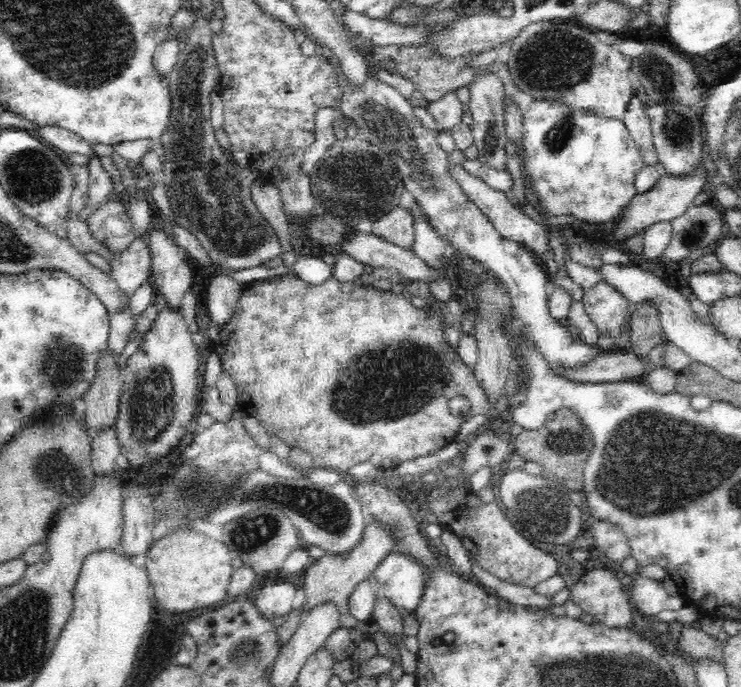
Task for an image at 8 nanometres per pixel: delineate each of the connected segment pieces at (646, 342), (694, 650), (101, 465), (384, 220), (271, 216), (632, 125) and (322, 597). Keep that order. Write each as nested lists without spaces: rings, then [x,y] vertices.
[[[640,302],[628,318],[630,350],[647,361],[648,353],[658,343],[664,343],[664,336],[656,307],[651,302]]]
[[[691,624],[682,627],[677,638],[679,648],[683,650],[684,656],[692,661],[701,658],[720,661],[723,664],[723,644],[720,640],[708,635],[702,629],[696,629]]]
[[[110,426],[108,430],[100,430],[91,440],[91,466],[94,473],[97,476],[113,474],[117,470],[116,460],[121,454],[115,427]]]
[[[399,205],[373,222],[371,232],[400,249],[413,251],[415,240],[413,222],[412,213]]]
[[[258,177],[252,182],[250,190],[258,211],[276,229],[282,251],[293,252],[292,239],[290,239],[290,225],[288,225],[288,217],[284,213],[284,205],[282,205],[282,197],[280,197],[278,187],[272,185],[266,179]]]
[[[634,88],[629,110],[622,118],[622,122],[626,125],[626,129],[630,131],[634,142],[637,143],[643,163],[646,166],[652,166],[658,162],[658,157],[654,148],[650,120],[647,118],[646,111],[643,108],[642,100],[640,100]]]
[[[368,522],[365,533],[362,534],[362,540],[352,553],[342,557],[336,557],[334,554],[326,554],[319,558],[305,570],[304,576],[304,598],[306,602],[302,604],[302,612],[310,612],[321,605],[334,605],[339,612],[339,628],[353,629],[354,627],[364,627],[364,624],[358,622],[350,614],[348,602],[356,586],[363,580],[368,579],[369,574],[374,573],[375,568],[382,562],[382,559],[395,550],[390,546],[390,538],[386,536],[386,530],[382,526]]]

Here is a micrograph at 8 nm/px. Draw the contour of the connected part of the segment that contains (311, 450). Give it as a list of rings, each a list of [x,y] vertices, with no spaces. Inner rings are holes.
[[[295,274],[276,275],[250,282],[236,303],[234,316],[221,326],[219,339],[213,343],[213,349],[220,355],[223,370],[228,371],[238,389],[238,410],[254,416],[270,436],[277,436],[290,447],[290,450],[300,448],[311,455],[316,466],[343,475],[360,462],[370,462],[378,469],[391,471],[402,462],[433,456],[442,451],[442,448],[449,446],[450,442],[455,442],[460,424],[466,422],[466,418],[474,418],[478,414],[484,414],[488,418],[491,416],[498,418],[504,412],[512,411],[513,405],[506,399],[504,391],[498,399],[490,399],[488,391],[477,381],[475,369],[466,365],[460,359],[457,349],[446,342],[444,321],[438,307],[428,308],[426,304],[424,308],[418,310],[410,304],[410,301],[408,296],[404,298],[392,291],[382,292],[382,288],[374,290],[372,285],[367,286],[364,283],[358,286],[354,281],[342,282],[332,276],[317,285],[308,284]],[[458,395],[466,396],[470,401],[471,409],[465,416],[454,416],[448,411],[448,402]]]

